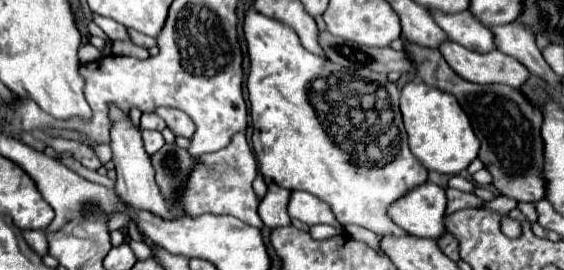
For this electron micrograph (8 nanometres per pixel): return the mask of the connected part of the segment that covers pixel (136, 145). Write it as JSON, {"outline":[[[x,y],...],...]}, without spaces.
{"outline":[[[110,104],[108,108],[108,116],[112,120],[112,128],[110,128],[110,148],[114,154],[114,166],[116,166],[116,194],[128,202],[132,208],[142,208],[148,212],[154,212],[158,216],[164,218],[174,218],[166,208],[164,208],[164,198],[160,196],[160,190],[154,182],[154,168],[150,164],[150,156],[144,152],[144,142],[142,142],[142,132],[140,128],[130,120],[130,116],[126,112],[122,112],[118,106]]]}

